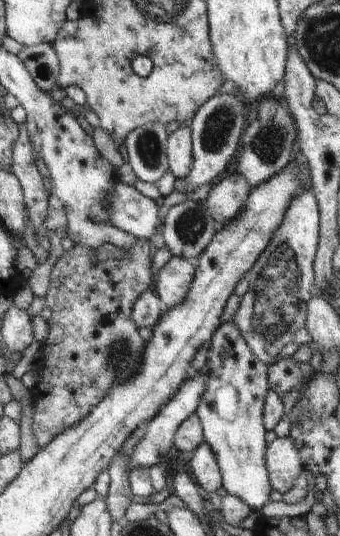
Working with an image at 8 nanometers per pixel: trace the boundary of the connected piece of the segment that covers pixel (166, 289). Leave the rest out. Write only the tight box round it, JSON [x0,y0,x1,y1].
[153,256,196,310]

